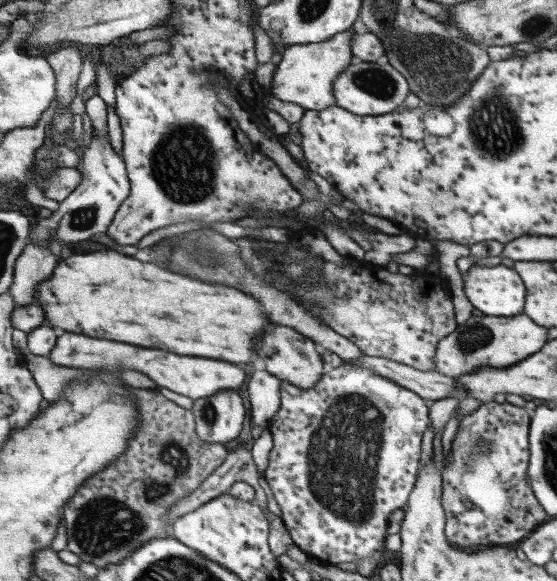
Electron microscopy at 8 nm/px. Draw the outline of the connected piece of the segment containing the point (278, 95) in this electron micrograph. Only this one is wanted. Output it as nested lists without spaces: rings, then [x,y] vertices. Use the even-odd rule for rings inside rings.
[[[353,28],[322,43],[296,44],[283,52],[283,59],[273,72],[269,96],[280,101],[302,105],[306,110],[322,111],[338,105],[334,85],[346,67],[356,62],[353,49]]]

